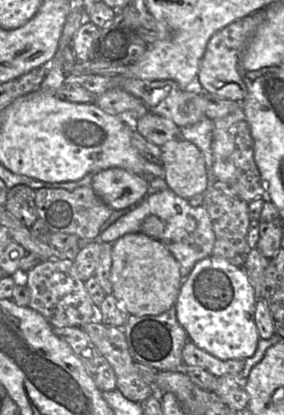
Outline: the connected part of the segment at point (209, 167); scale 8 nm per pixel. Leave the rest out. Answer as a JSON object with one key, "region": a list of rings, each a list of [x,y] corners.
{"region":[[[205,116],[194,125],[179,128],[182,138],[195,144],[202,152],[205,159],[208,188],[211,188],[217,180],[213,172],[212,153],[214,121]]]}

